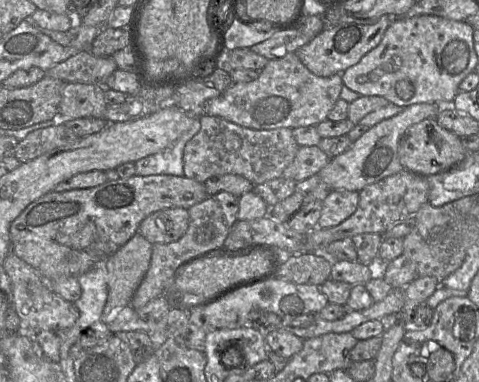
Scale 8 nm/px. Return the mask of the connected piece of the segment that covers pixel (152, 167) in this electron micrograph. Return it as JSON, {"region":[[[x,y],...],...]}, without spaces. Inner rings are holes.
{"region":[[[194,119],[194,124],[174,144],[166,149],[144,157],[135,162],[136,174],[149,176],[166,174],[184,176],[183,151],[186,143],[200,130],[199,119]]]}

